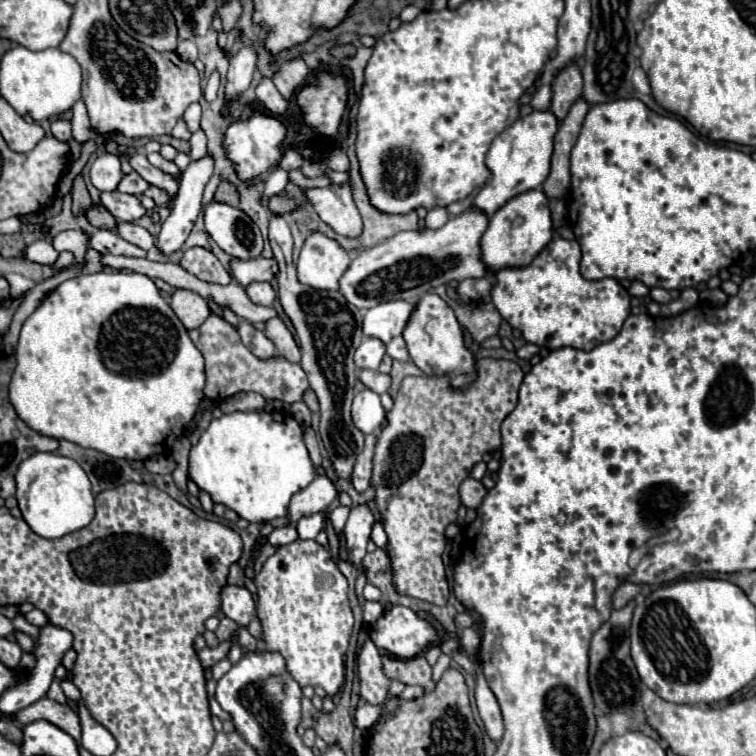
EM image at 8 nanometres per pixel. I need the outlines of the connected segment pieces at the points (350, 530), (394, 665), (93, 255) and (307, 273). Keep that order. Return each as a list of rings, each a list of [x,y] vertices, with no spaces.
[[[353,507],[345,525],[345,547],[347,559],[355,567],[361,565],[363,557],[367,555],[367,543],[373,527],[373,513],[367,507]]]
[[[423,653],[413,659],[397,659],[393,655],[383,655],[383,671],[389,679],[397,679],[403,685],[423,687],[425,693],[435,689],[433,667],[427,663]]]
[[[87,249],[83,273],[97,273],[97,271],[101,271],[101,269],[103,269],[103,265],[99,263],[99,253],[93,251],[93,249]]]
[[[321,233],[307,237],[299,261],[297,277],[303,285],[325,291],[339,291],[341,275],[347,271],[351,259],[343,247]]]

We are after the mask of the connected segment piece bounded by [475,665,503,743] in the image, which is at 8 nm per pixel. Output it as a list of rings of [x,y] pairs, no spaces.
[[[477,665],[477,689],[475,689],[475,697],[477,697],[477,709],[479,709],[479,715],[483,719],[487,735],[491,737],[491,741],[499,743],[501,737],[503,737],[501,709],[497,705],[495,695],[491,693],[491,689],[487,687],[487,683],[483,679],[483,673],[481,673],[479,665]]]

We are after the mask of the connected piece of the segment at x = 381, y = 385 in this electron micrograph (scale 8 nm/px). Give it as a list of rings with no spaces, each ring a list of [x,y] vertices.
[[[361,369],[359,371],[359,381],[367,387],[367,389],[371,389],[371,391],[375,391],[375,393],[385,393],[387,389],[389,389],[389,385],[391,385],[391,377],[389,375],[383,375],[383,373],[379,373],[379,371],[373,371],[373,369]]]

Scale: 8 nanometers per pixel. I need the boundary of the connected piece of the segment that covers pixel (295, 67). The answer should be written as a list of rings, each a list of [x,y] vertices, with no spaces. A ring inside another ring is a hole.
[[[295,57],[295,59],[285,61],[273,73],[273,83],[285,99],[291,99],[293,93],[307,81],[307,75],[309,75],[309,69],[307,69],[305,61],[301,57]]]

